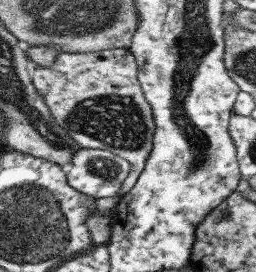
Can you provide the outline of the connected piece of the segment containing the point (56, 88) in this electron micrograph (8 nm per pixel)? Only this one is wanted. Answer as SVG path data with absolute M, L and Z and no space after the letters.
M126 48L69 54L61 52L52 66L31 68L32 82L37 92L43 97L55 122L65 129L75 144L80 148L102 149L127 159L131 168L119 189L119 196L124 196L137 182L140 172L154 145L155 121L152 108L144 97L138 82L136 58Z

